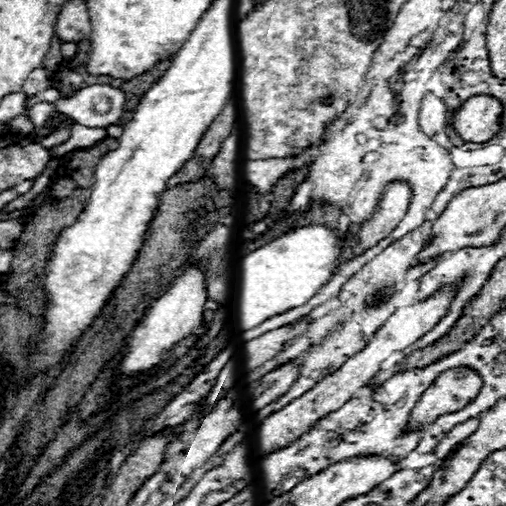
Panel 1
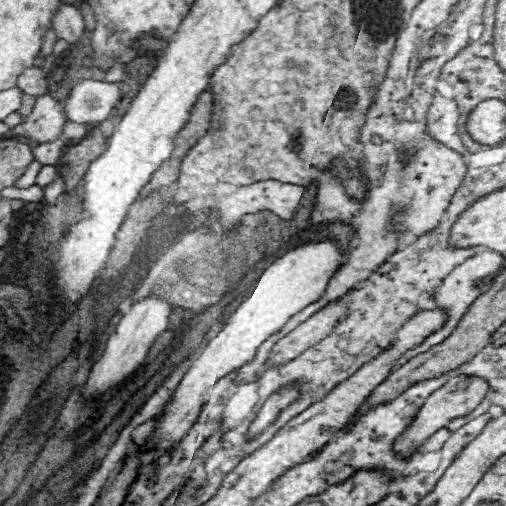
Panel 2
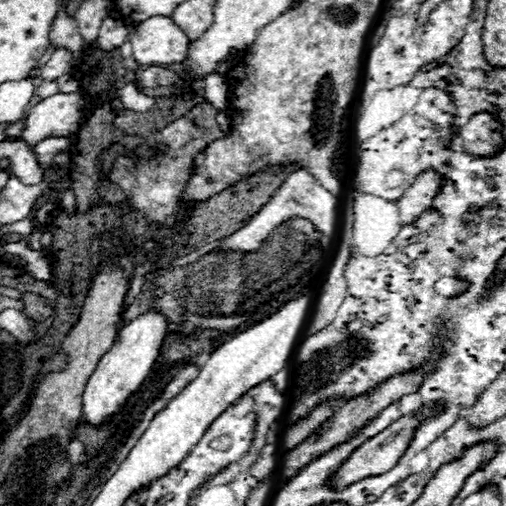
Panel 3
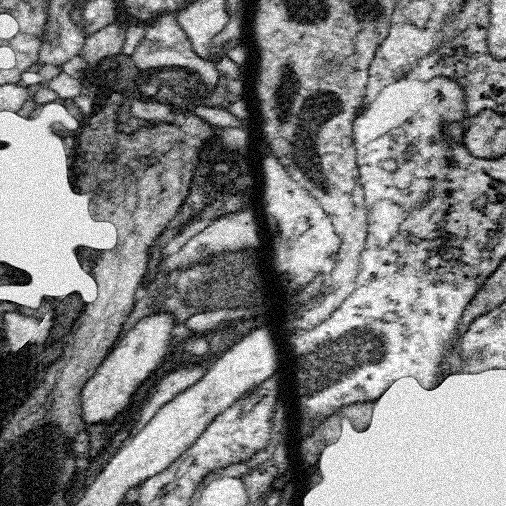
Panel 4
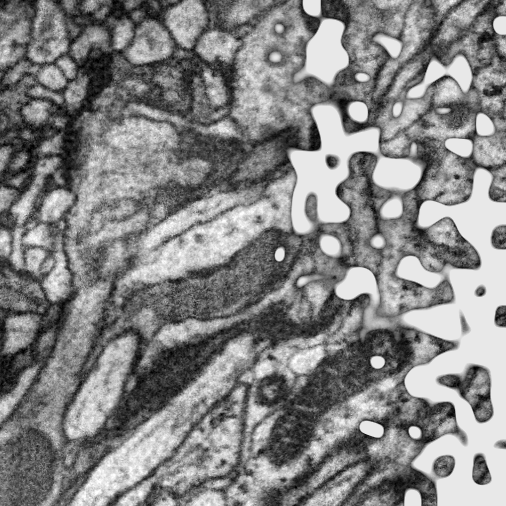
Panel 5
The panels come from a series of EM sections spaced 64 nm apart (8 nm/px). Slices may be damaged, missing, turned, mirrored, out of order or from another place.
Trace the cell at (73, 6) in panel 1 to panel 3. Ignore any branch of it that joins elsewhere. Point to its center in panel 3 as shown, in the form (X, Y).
(91, 15)

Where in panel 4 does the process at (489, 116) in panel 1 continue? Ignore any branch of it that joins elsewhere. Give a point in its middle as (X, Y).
(489, 136)

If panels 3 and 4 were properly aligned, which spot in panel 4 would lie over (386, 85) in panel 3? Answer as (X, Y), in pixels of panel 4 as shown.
(392, 83)

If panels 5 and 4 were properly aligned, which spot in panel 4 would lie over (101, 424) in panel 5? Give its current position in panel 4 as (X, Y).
(118, 417)

